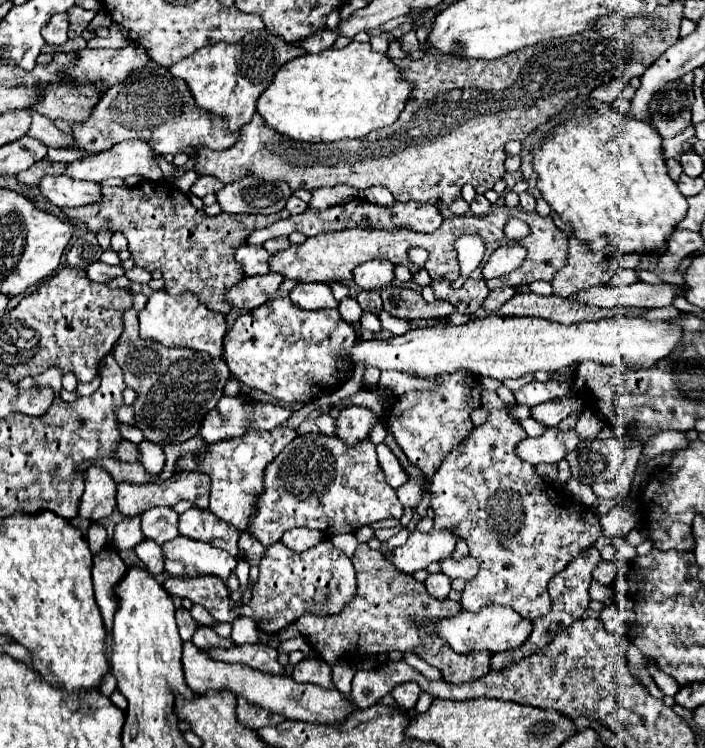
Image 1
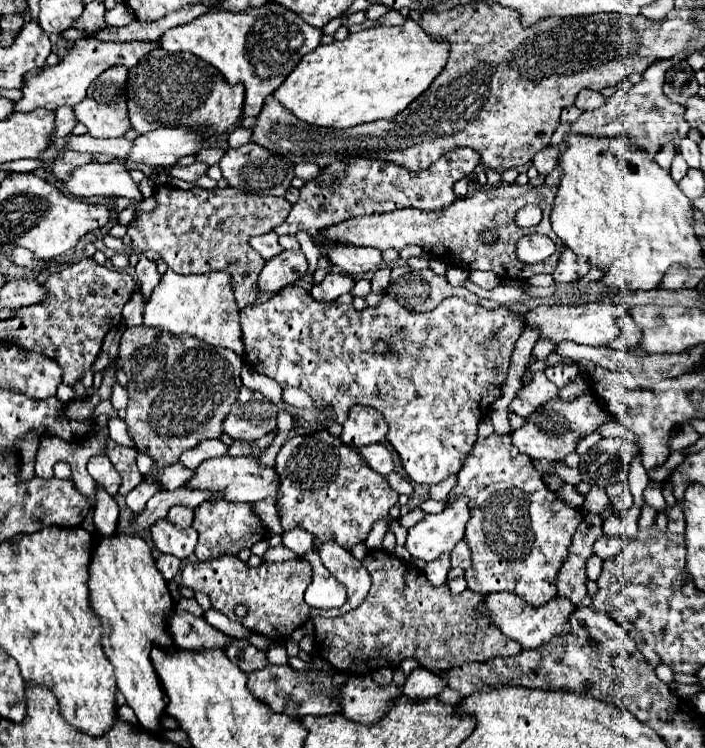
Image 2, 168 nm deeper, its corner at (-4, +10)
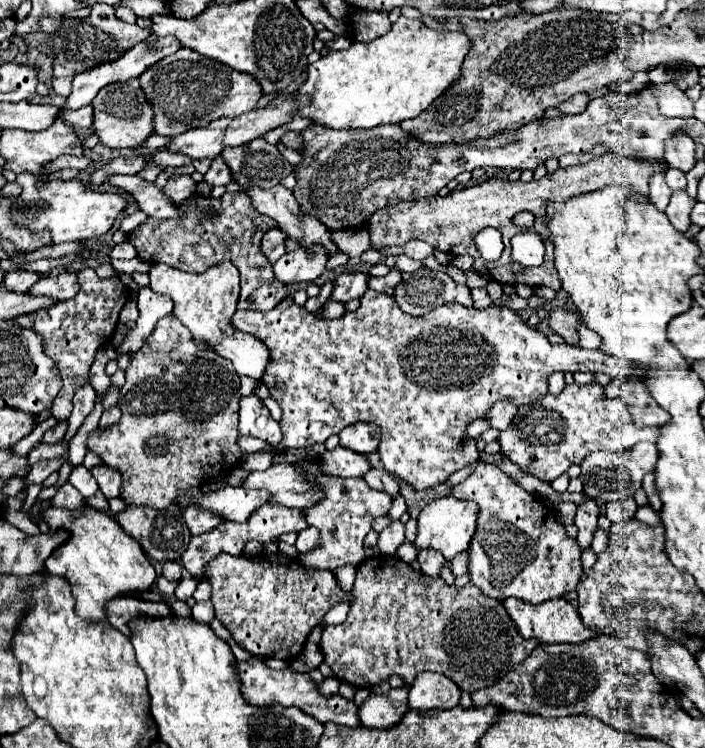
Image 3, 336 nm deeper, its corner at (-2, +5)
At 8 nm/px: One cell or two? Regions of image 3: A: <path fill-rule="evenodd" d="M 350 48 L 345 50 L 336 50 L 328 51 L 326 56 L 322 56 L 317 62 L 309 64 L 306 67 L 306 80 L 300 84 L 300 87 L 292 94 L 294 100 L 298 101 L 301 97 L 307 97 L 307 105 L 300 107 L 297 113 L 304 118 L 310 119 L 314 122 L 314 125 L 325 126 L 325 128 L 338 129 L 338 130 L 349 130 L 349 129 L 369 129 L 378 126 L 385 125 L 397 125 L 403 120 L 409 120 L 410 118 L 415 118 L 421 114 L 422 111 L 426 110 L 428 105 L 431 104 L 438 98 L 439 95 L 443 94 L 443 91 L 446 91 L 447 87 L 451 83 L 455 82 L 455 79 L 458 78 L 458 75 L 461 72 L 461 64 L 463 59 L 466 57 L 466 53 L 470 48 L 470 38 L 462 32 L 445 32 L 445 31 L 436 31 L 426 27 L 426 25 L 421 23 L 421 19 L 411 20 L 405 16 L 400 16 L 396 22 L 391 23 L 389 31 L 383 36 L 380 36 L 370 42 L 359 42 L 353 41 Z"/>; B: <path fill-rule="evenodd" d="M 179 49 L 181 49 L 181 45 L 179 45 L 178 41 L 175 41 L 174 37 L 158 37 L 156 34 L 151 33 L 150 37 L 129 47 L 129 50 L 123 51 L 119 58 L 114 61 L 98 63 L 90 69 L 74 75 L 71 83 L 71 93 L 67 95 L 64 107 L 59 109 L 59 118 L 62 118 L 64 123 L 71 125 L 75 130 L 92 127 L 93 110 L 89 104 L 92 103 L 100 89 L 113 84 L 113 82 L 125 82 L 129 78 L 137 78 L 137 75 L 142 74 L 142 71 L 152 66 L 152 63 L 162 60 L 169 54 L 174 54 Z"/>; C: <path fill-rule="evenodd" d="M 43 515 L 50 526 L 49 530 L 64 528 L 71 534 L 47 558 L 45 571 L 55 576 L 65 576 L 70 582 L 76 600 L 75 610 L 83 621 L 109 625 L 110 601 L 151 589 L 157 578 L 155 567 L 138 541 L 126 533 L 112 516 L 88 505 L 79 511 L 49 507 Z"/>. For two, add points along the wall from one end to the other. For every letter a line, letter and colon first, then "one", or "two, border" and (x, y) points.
A: one
B: two, border (88, 105), (62, 111), (59, 114)
C: one

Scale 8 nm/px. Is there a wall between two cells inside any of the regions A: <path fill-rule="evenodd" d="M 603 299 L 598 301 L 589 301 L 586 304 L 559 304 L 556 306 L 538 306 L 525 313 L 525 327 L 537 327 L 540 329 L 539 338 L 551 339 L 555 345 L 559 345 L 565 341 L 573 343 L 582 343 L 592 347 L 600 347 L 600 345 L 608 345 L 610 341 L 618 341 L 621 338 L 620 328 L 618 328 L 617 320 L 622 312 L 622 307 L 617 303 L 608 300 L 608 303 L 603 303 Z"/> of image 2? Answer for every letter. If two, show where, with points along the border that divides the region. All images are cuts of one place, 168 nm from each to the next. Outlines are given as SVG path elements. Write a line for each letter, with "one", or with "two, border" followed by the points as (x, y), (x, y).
A: one

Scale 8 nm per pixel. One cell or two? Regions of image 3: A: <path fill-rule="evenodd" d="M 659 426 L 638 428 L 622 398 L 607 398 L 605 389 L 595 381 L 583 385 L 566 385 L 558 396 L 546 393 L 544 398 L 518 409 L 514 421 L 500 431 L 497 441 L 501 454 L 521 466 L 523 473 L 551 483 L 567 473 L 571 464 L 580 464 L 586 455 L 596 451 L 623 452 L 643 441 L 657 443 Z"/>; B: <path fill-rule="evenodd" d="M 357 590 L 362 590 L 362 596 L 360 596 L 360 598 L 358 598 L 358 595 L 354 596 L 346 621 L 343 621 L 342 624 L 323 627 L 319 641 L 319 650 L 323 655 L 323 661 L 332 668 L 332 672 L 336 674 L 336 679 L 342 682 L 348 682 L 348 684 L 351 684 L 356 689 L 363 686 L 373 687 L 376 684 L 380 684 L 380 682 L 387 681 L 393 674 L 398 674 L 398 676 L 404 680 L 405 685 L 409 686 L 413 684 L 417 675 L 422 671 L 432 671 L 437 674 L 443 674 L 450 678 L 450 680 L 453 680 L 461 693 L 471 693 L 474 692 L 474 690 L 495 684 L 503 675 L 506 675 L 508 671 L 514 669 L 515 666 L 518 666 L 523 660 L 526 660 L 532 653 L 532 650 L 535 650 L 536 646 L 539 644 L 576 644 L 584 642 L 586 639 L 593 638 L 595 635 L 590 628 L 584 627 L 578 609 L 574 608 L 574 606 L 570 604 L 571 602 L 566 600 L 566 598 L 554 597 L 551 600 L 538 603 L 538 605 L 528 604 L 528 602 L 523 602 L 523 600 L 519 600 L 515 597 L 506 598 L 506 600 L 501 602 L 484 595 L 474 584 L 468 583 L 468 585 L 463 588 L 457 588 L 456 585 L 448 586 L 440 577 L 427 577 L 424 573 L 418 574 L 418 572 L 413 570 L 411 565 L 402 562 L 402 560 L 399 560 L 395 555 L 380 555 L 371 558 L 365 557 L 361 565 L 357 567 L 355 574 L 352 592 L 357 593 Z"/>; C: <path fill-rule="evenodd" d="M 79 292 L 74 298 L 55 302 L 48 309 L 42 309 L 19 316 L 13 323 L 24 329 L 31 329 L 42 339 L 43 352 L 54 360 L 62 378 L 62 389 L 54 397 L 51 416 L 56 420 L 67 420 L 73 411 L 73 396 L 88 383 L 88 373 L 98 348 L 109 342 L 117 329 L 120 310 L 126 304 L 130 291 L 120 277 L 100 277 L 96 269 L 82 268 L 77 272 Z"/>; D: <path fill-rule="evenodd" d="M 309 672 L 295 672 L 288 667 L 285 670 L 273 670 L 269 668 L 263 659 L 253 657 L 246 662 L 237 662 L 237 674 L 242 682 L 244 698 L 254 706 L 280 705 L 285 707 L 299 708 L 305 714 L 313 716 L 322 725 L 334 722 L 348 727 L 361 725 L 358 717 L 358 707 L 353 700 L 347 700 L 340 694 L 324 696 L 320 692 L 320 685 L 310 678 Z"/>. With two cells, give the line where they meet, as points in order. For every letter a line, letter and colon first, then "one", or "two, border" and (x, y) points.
A: one
B: two, border (502, 602), (505, 612), (517, 633), (525, 639), (534, 638), (539, 643)
C: one
D: one

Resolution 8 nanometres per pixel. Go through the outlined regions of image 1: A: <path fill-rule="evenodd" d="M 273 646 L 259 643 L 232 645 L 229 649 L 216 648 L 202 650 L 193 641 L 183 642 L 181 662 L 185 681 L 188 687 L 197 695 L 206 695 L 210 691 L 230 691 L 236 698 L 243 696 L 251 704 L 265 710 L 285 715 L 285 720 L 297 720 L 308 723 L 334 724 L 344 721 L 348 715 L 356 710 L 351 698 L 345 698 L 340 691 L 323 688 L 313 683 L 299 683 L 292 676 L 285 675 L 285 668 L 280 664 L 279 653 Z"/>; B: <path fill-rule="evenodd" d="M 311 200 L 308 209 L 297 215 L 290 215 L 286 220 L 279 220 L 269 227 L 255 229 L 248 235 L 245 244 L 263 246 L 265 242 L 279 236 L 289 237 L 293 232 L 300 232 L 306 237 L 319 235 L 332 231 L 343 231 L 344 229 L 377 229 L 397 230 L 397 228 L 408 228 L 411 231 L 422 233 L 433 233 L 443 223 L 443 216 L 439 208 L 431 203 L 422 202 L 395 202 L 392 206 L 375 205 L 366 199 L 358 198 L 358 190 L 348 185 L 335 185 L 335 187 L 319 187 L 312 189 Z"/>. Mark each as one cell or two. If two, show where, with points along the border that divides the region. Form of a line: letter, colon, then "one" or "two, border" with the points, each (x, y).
A: two, border (206, 651), (210, 657), (217, 660), (244, 662), (259, 670), (274, 674), (284, 674)
B: two, border (357, 197), (321, 210), (308, 208)

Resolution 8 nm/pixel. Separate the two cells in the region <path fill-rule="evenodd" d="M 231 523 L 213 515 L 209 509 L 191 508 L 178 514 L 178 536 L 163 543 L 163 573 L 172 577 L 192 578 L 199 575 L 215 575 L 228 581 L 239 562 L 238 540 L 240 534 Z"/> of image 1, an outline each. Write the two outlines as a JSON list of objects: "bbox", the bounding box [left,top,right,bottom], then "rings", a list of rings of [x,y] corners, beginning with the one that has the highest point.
[{"bbox":[178,508,240,558],"rings":[[[191,508],[178,514],[178,532],[188,538],[205,541],[240,558],[238,540],[240,534],[231,523],[213,515],[209,509]]]},{"bbox":[161,534,239,581],"rings":[[[180,534],[163,543],[161,548],[164,556],[163,573],[172,577],[215,575],[222,581],[228,581],[239,562],[239,558],[229,555],[228,551]]]}]

